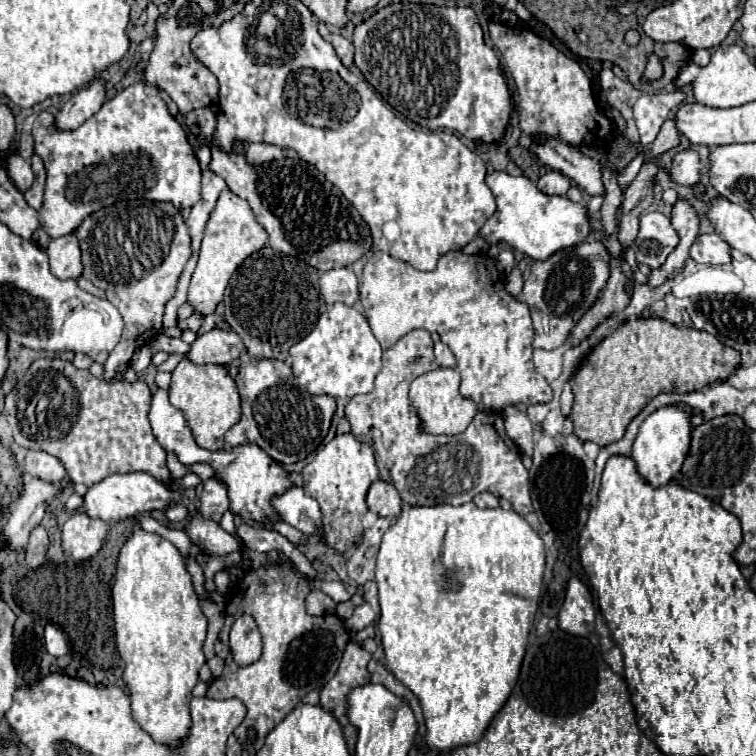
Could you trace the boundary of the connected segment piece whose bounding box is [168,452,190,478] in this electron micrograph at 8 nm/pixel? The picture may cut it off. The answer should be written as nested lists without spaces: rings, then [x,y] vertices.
[[[170,452],[170,454],[168,454],[168,468],[170,468],[172,476],[176,476],[176,478],[184,476],[184,474],[190,470],[190,466],[182,464],[182,462],[176,458],[176,454],[174,454],[174,452]]]

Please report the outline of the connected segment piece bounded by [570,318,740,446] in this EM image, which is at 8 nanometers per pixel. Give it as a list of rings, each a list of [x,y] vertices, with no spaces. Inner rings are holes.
[[[664,318],[628,320],[626,324],[618,326],[608,338],[612,338],[612,340],[603,339],[592,350],[592,362],[588,362],[576,374],[574,406],[572,406],[572,414],[570,414],[570,418],[574,422],[574,434],[582,442],[592,440],[598,446],[606,446],[606,444],[620,440],[626,432],[626,426],[632,422],[632,418],[636,418],[638,412],[654,396],[658,396],[662,392],[694,392],[710,382],[716,382],[716,380],[724,382],[740,366],[740,352],[722,344],[712,334],[708,334],[704,330],[696,330],[696,328],[678,328],[670,322],[666,322]]]

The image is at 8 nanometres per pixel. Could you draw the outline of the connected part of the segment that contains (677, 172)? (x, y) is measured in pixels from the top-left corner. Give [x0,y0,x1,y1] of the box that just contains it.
[670,150,702,186]

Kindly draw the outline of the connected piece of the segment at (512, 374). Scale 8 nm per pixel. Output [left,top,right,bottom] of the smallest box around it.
[360,250,552,412]

